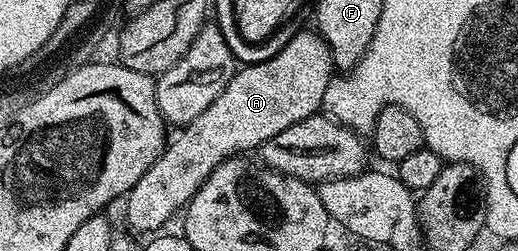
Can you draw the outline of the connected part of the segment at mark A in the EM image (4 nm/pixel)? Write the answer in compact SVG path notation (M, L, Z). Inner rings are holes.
M303 28L301 32L289 40L285 44L284 49L274 58L270 58L267 61L256 61L253 63L246 63L241 66L235 72L234 78L228 83L228 87L224 87L224 91L220 91L220 95L216 95L216 99L212 99L212 103L208 103L208 107L204 107L204 111L200 111L200 115L196 115L196 119L192 119L188 124L181 126L177 130L178 138L171 140L163 149L162 154L156 159L156 163L152 163L152 167L148 167L148 171L144 171L144 175L140 175L140 179L130 189L129 193L124 198L124 204L126 204L126 221L135 229L138 233L150 233L146 235L154 235L159 232L158 229L161 225L166 225L170 221L170 216L174 212L185 210L189 205L190 200L196 195L196 191L202 184L208 179L208 175L212 175L212 171L222 161L225 161L227 157L237 157L239 155L249 154L249 149L257 150L268 139L272 139L272 135L280 135L280 131L284 131L284 127L292 127L296 123L300 123L304 119L315 116L322 109L322 100L324 99L324 91L328 91L332 78L336 73L336 66L333 61L333 55L330 52L330 47L321 34L315 31L313 28Z

